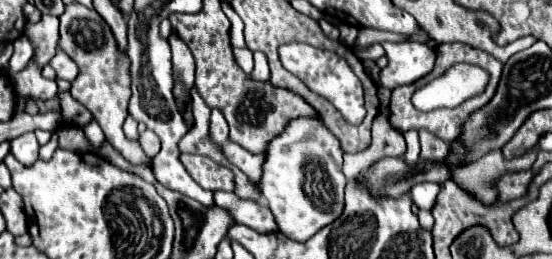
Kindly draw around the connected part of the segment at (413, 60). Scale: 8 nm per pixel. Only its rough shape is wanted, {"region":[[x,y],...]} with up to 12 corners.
{"region":[[383,42],[383,88],[411,84],[433,70],[435,50],[421,42]]}

